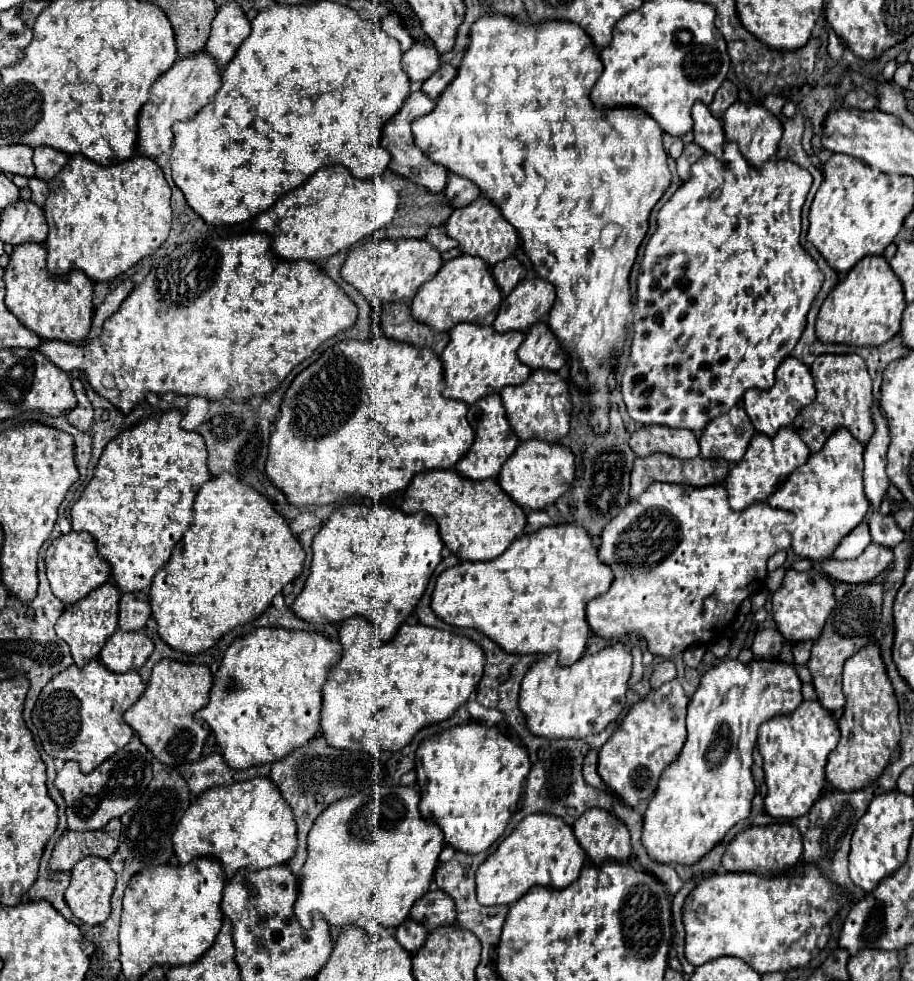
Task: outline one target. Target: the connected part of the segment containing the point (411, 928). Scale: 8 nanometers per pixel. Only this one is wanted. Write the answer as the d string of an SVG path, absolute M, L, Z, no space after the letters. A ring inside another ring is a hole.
M407 919L401 927L395 929L395 937L397 937L397 943L401 943L401 947L405 951L413 953L413 951L419 951L425 945L427 929L421 923Z

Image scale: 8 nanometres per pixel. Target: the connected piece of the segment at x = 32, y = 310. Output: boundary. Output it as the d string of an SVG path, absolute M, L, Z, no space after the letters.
M23 243L15 247L5 269L5 305L17 319L31 329L39 339L55 339L69 343L83 343L89 335L93 317L93 281L81 271L71 271L65 279L55 279L47 273L45 247L37 243Z

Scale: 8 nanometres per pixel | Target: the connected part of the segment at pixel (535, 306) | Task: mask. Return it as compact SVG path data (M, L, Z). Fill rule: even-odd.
M545 279L521 281L499 307L499 315L493 323L495 331L527 331L533 323L539 323L553 307L555 287Z

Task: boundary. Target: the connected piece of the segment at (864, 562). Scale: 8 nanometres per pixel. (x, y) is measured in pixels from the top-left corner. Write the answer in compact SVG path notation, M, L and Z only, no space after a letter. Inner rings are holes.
M869 543L869 547L857 559L827 559L823 561L823 573L843 581L843 583L867 583L875 579L893 561L893 551L889 547Z

